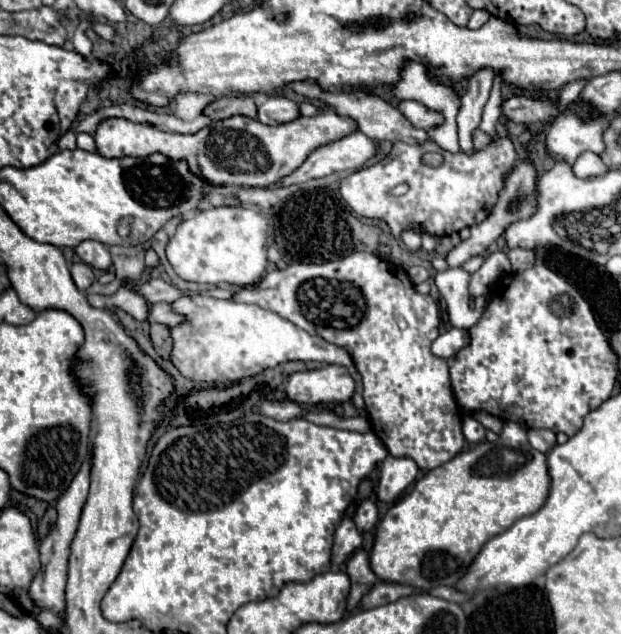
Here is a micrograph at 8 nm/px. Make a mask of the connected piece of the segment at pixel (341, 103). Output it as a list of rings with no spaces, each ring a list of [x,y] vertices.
[[[294,82],[290,84],[290,88],[306,98],[320,98],[324,102],[330,104],[332,110],[336,110],[342,116],[350,116],[358,122],[358,128],[374,138],[374,140],[390,140],[390,142],[406,142],[406,144],[422,144],[428,140],[428,132],[410,126],[410,122],[406,122],[406,118],[402,118],[402,112],[398,108],[394,108],[392,104],[384,102],[382,98],[364,92],[364,90],[340,90],[340,92],[324,92],[318,84],[314,82]]]

